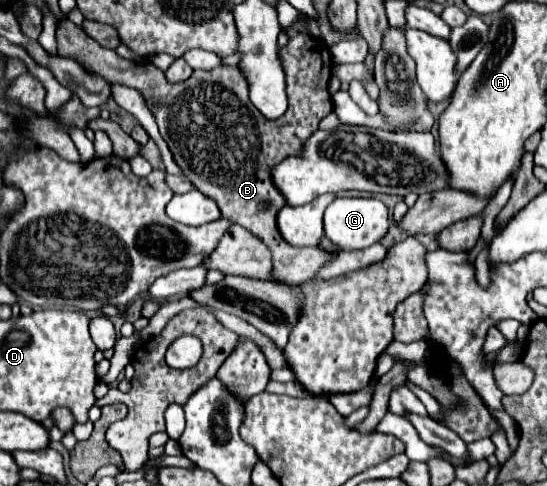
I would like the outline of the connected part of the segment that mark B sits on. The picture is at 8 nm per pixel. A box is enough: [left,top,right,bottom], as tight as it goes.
[56,18,336,286]

